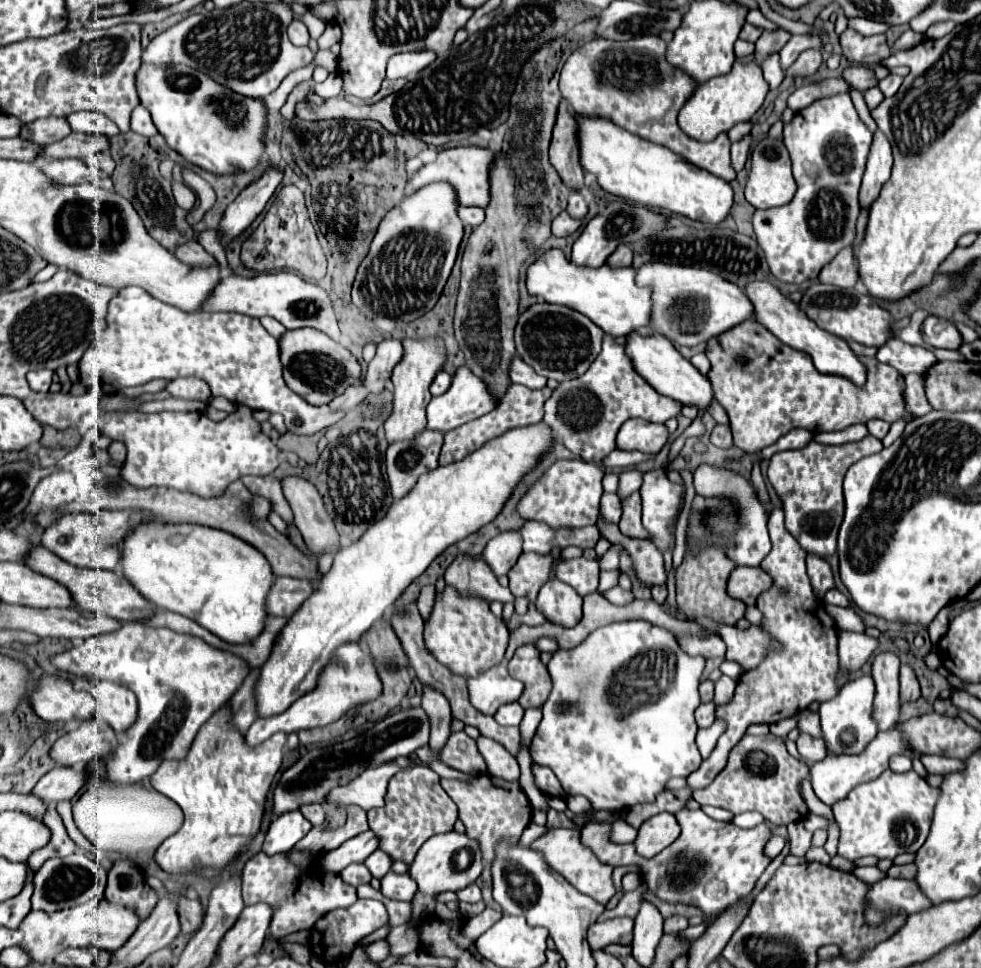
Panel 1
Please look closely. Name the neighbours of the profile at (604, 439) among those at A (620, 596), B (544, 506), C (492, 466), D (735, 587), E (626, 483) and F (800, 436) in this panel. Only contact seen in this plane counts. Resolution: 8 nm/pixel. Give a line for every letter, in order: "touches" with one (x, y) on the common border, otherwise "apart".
A: apart
B: touches (594, 461)
C: touches (549, 428)
D: apart
E: apart
F: apart

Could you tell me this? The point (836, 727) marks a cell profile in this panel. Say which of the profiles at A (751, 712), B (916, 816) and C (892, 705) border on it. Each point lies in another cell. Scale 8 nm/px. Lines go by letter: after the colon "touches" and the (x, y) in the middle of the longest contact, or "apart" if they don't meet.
A: touches (832, 698)
B: apart
C: touches (873, 703)

